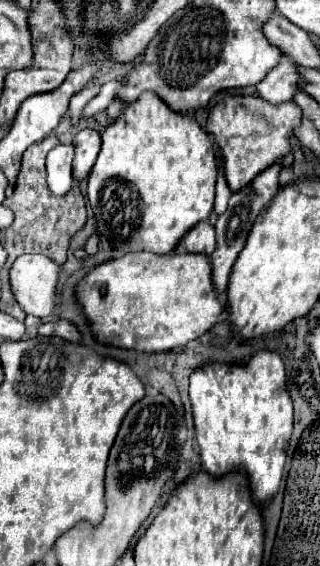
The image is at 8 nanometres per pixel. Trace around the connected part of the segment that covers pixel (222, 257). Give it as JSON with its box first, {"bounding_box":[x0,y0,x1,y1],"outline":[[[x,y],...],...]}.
{"bounding_box":[210,162,282,302],"outline":[[[276,162],[276,164],[272,164],[272,168],[266,168],[264,172],[260,172],[260,176],[256,176],[256,180],[252,180],[252,184],[248,184],[248,188],[242,188],[240,192],[232,194],[232,198],[228,202],[228,210],[222,216],[218,216],[218,222],[216,222],[216,250],[210,254],[210,260],[212,260],[212,276],[214,276],[214,284],[216,284],[220,302],[222,302],[222,296],[224,296],[224,288],[228,288],[232,266],[234,266],[238,254],[242,252],[242,248],[246,244],[248,232],[250,232],[256,216],[276,196],[278,188],[280,188],[280,184],[278,184],[280,170],[282,170],[282,164]]]}

